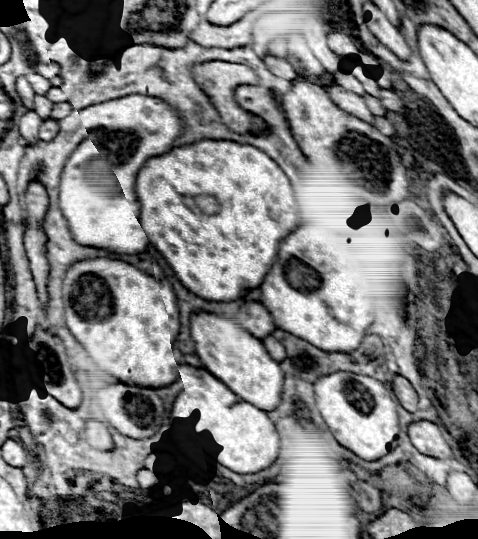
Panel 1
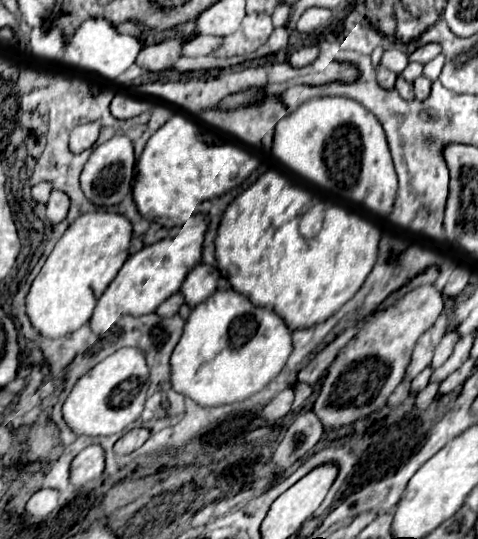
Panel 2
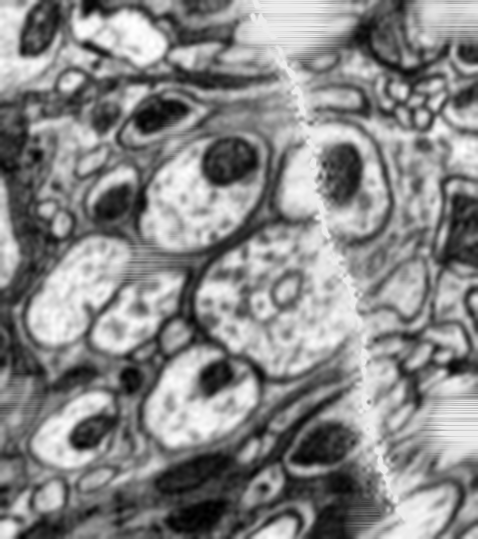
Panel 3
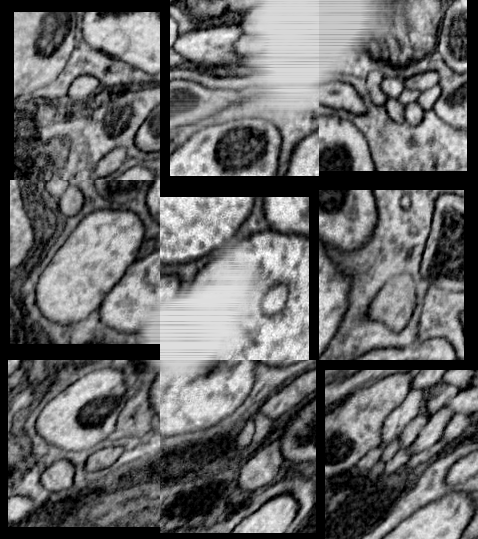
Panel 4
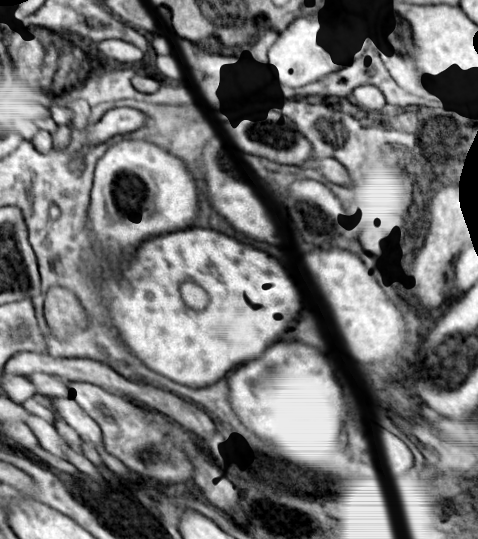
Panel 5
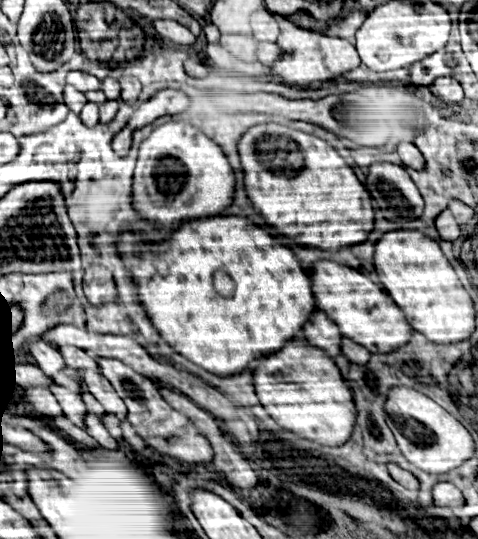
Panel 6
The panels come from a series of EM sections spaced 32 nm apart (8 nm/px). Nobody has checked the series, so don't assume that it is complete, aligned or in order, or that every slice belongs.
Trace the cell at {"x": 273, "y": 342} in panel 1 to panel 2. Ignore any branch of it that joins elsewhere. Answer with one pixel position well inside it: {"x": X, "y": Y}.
{"x": 171, "y": 306}

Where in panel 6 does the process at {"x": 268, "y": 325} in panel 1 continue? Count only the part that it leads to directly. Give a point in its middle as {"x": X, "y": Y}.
{"x": 323, "y": 335}

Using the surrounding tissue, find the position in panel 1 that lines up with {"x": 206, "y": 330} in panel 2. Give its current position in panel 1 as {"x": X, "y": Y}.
{"x": 299, "y": 309}

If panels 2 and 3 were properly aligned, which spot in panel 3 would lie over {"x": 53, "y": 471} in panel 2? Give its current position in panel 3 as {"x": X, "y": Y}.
{"x": 12, "y": 503}

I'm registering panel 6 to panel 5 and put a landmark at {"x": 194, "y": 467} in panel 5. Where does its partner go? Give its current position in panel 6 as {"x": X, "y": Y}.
{"x": 217, "y": 453}

